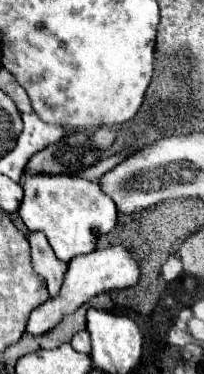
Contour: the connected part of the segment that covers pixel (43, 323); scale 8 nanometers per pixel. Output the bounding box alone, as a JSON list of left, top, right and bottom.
[26,245,140,335]

